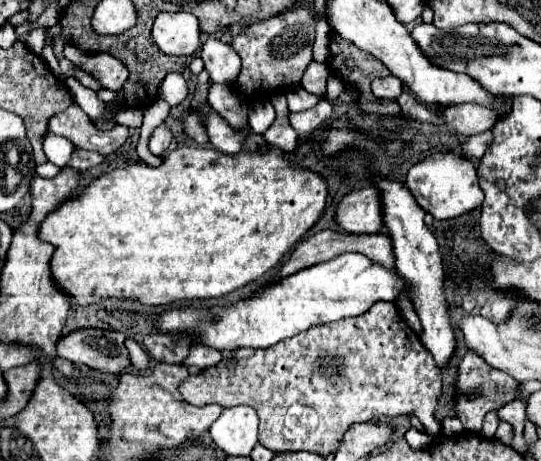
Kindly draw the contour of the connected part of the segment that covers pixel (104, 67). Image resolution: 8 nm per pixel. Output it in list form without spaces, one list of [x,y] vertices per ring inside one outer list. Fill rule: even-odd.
[[[69,43],[65,45],[63,53],[73,65],[79,65],[83,71],[91,73],[105,89],[121,91],[125,81],[129,79],[129,69],[123,65],[123,61],[111,57],[109,53],[97,53],[97,55],[87,57]]]

